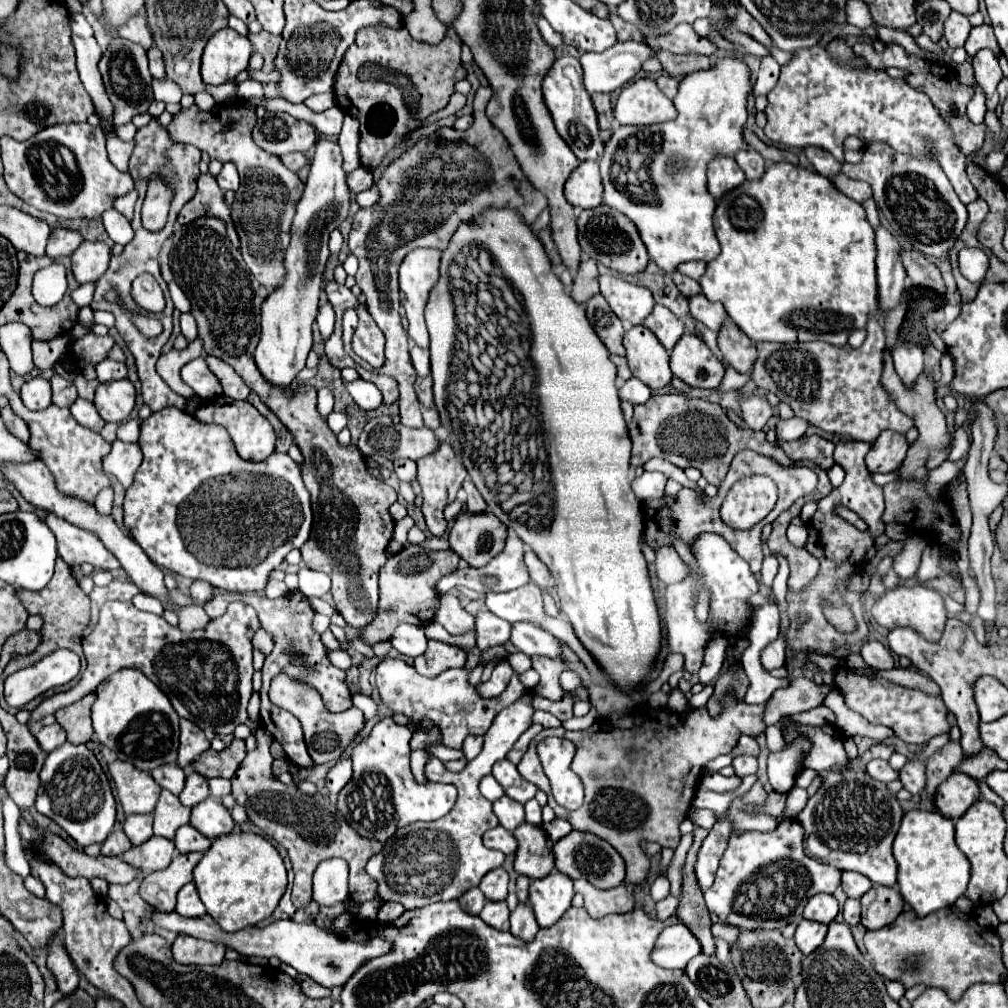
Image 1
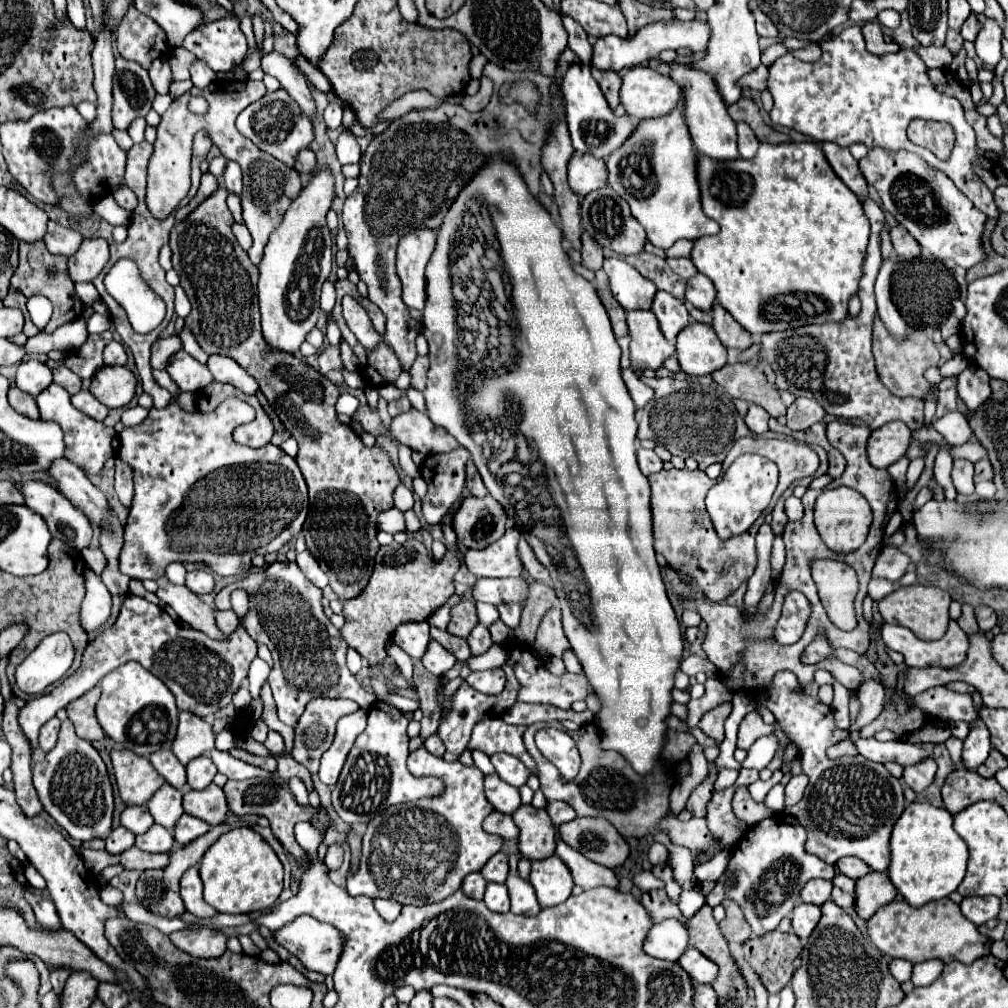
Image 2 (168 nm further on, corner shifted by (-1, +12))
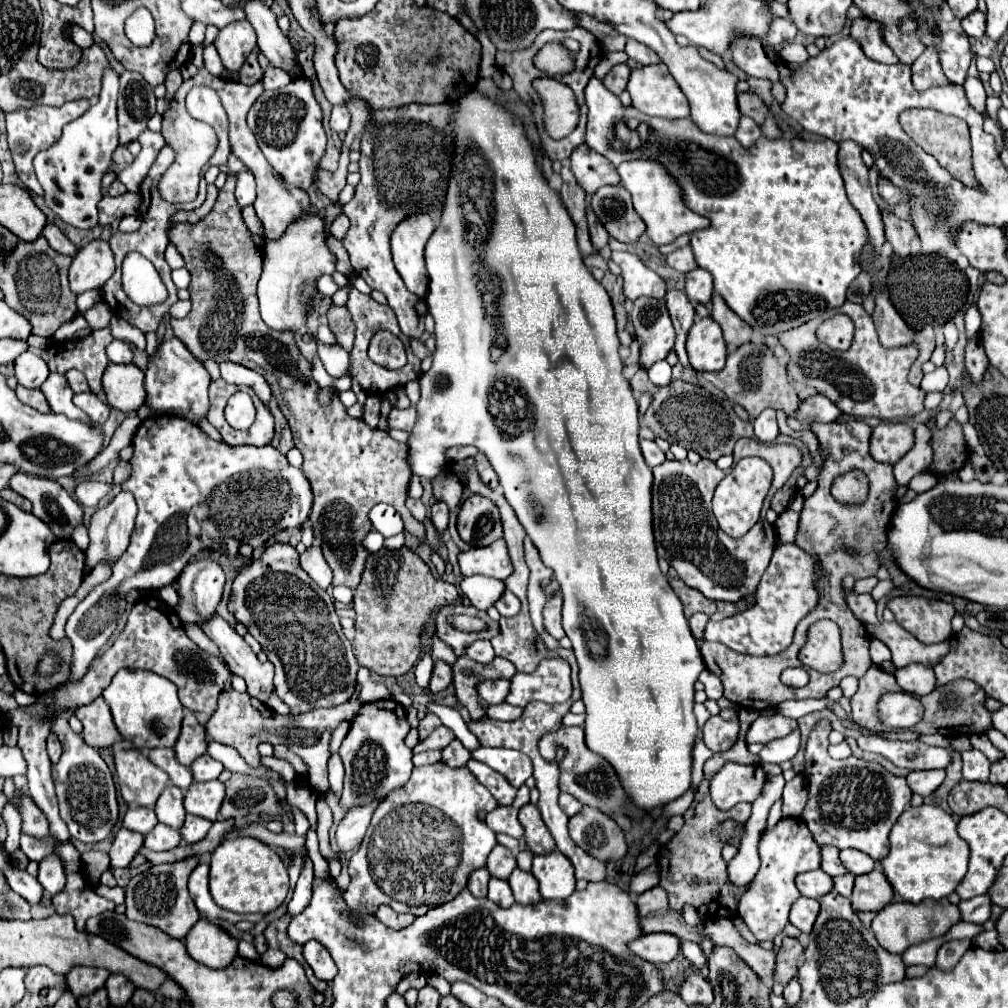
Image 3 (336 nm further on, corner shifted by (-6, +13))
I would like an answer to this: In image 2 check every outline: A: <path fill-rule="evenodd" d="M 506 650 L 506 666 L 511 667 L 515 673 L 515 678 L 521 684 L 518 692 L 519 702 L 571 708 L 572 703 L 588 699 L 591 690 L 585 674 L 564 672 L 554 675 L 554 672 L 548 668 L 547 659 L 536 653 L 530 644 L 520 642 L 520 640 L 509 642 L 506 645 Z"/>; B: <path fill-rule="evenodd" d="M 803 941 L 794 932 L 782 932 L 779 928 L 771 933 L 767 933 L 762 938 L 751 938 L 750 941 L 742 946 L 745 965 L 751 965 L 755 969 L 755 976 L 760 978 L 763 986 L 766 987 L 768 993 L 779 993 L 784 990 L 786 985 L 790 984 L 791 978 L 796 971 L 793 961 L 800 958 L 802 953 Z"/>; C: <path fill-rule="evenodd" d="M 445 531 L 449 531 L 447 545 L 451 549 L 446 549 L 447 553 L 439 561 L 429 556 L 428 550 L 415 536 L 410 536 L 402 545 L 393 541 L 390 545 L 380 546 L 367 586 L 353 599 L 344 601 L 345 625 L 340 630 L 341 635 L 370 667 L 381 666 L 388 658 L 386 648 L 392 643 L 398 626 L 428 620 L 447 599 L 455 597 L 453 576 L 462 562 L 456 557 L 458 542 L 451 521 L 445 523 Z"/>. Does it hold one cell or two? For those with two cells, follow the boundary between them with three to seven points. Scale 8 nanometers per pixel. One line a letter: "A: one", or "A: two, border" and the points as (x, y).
A: one
B: one
C: one

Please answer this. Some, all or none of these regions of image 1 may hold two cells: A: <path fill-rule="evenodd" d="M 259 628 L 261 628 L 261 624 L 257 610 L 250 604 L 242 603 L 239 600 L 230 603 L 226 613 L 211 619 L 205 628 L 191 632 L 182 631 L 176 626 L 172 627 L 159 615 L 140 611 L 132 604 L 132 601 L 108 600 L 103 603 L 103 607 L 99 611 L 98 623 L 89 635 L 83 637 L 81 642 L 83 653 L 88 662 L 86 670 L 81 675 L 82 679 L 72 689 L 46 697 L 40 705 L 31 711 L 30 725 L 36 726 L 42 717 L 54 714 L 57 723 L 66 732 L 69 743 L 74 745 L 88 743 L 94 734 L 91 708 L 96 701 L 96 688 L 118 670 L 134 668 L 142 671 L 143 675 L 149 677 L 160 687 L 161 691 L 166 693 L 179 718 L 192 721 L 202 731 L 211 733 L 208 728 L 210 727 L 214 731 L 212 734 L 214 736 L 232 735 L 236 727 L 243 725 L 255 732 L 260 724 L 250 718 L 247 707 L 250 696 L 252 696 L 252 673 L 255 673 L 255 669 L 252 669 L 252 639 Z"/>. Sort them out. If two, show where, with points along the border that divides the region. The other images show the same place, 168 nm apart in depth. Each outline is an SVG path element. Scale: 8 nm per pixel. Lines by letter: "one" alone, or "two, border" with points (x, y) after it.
A: two, border (94, 693), (90, 692), (66, 706), (61, 706), (54, 713)

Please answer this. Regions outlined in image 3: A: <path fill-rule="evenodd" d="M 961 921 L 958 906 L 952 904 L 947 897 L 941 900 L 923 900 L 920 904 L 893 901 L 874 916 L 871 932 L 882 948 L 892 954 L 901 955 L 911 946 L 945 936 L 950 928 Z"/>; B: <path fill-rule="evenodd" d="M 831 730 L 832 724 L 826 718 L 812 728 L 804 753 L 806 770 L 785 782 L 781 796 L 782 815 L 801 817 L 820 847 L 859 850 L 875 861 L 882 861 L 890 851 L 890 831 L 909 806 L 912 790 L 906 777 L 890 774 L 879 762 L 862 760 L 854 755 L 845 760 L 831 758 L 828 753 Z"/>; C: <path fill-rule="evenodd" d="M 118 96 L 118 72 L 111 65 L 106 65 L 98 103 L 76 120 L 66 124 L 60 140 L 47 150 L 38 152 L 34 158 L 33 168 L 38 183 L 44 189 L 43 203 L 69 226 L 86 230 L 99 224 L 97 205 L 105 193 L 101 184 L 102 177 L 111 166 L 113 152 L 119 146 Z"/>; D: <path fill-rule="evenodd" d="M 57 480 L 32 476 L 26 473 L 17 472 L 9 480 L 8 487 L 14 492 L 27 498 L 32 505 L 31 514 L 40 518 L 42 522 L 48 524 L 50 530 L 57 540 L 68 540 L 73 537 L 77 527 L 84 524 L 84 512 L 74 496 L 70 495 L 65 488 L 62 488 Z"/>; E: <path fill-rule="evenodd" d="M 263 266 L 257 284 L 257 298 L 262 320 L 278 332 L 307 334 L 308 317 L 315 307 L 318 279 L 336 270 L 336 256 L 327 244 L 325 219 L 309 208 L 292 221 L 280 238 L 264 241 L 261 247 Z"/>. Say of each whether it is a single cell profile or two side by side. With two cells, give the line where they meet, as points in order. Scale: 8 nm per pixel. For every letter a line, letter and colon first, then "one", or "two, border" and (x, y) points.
A: one
B: two, border (803, 774), (807, 794), (801, 816)
C: one
D: one
E: one

